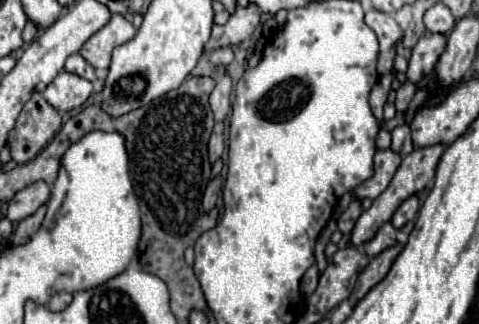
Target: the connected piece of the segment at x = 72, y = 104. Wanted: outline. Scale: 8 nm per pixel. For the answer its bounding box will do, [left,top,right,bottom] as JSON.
[42,72,92,112]

